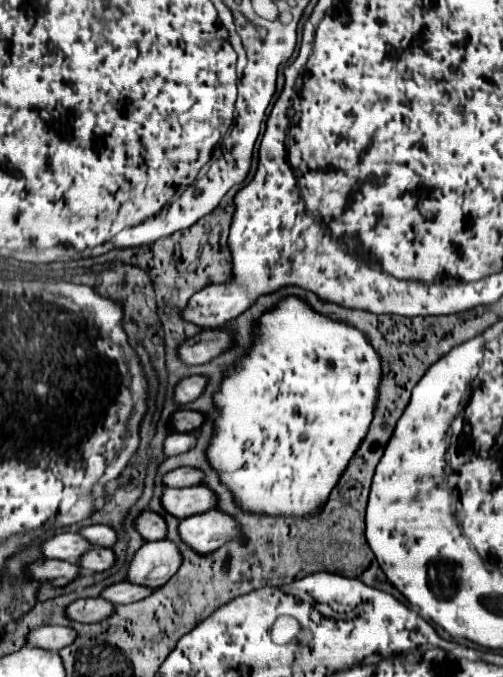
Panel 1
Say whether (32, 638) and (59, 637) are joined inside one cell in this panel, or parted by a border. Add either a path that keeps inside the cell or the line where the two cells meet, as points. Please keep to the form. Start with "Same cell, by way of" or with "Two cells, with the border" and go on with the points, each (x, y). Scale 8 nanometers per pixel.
Same cell, by way of (59, 640)

